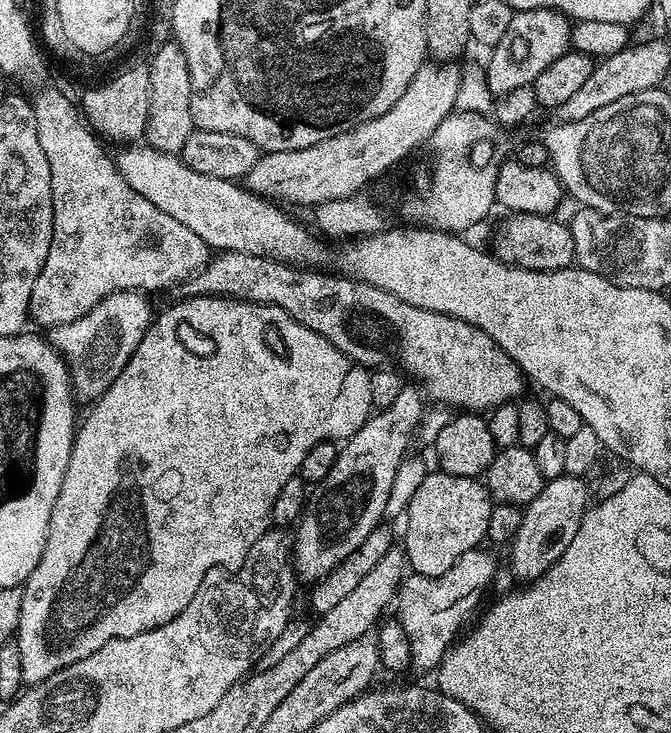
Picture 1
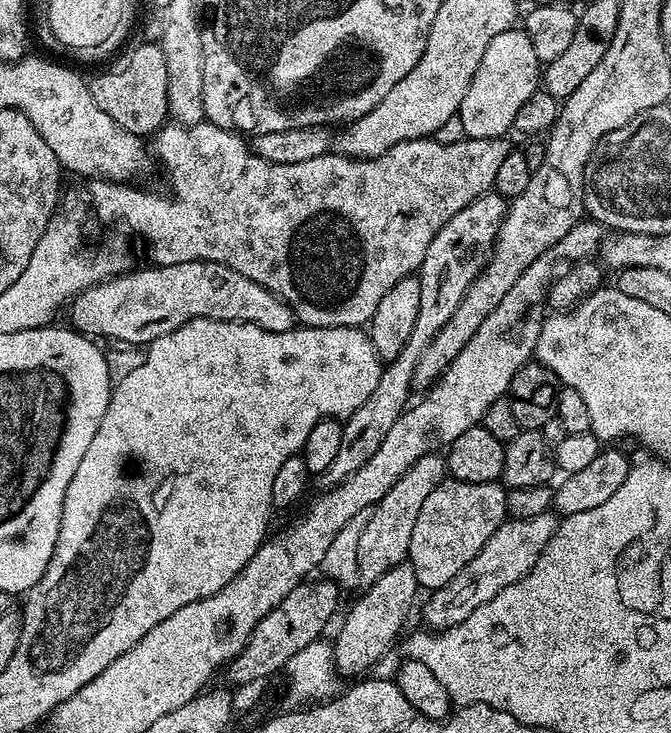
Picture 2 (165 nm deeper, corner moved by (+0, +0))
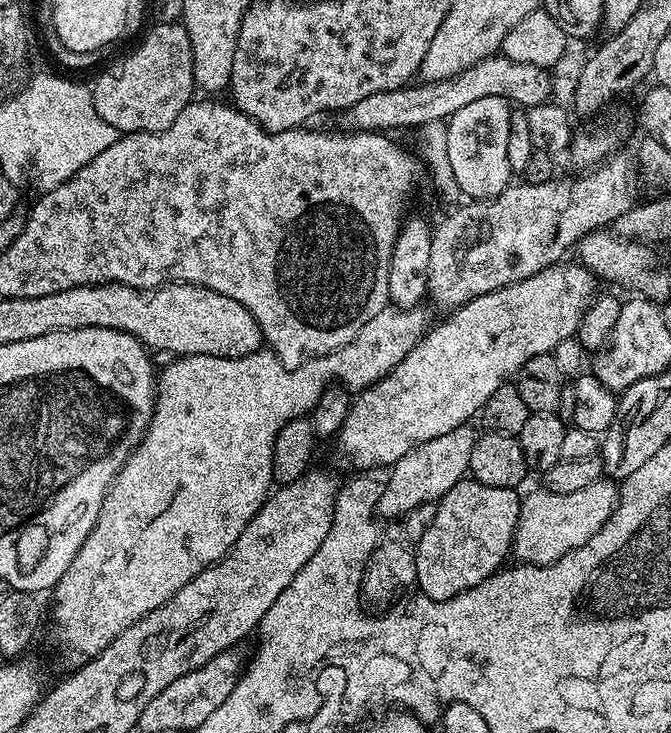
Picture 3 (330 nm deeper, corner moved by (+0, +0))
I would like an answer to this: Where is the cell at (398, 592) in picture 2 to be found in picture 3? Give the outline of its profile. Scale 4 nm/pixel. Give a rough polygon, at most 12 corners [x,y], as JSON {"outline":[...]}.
{"outline":[[435,503],[393,519],[364,567],[362,600],[387,609],[416,584]]}

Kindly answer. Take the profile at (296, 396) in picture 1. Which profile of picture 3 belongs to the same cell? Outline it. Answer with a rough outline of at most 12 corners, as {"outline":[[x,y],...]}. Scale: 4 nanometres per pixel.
{"outline":[[386,307],[293,369],[177,356],[50,592],[68,666],[172,600],[273,491],[274,442],[428,331]]}

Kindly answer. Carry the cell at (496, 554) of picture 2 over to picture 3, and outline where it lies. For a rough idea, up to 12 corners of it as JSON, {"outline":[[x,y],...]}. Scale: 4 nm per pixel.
{"outline":[[618,488],[524,492],[511,555],[553,564],[612,517]]}

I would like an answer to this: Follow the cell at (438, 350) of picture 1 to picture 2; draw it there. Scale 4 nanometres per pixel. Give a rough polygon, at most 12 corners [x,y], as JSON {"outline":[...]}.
{"outline":[[225,264],[128,270],[75,296],[71,327],[150,345],[198,318],[297,327]]}

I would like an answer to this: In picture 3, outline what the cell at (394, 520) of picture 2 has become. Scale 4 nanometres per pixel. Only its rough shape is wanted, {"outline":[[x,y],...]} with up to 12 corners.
{"outline":[[477,429],[414,446],[383,481],[381,517],[442,499],[465,479]]}

